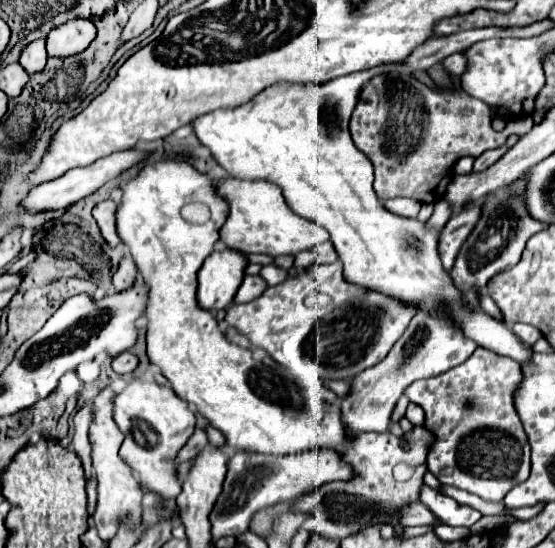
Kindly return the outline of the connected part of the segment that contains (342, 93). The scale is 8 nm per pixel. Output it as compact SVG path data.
M409 56L407 62L401 62L399 66L395 64L375 66L375 70L363 70L363 74L347 74L343 78L335 78L321 86L277 82L277 86L269 86L267 90L259 92L251 102L245 102L243 106L237 106L231 110L215 110L211 114L203 114L195 118L191 126L199 142L211 150L213 158L227 174L235 178L269 180L279 184L283 190L283 196L287 198L287 204L297 214L321 224L331 234L331 242L339 254L339 260L343 262L343 276L347 282L367 290L379 290L379 294L387 294L389 298L395 298L397 302L403 302L407 306L415 306L421 312L439 312L445 318L449 318L455 326L461 326L459 330L467 338L471 338L477 346L495 350L495 354L505 354L509 358L515 358L515 362L523 364L527 362L527 358L531 358L533 348L525 344L501 320L491 318L483 310L471 308L469 304L465 304L463 292L455 286L455 282L451 282L451 274L443 270L443 264L439 258L439 234L441 234L441 228L445 228L445 224L451 218L451 206L445 200L439 200L433 216L427 222L389 214L389 210L381 206L383 202L377 198L373 190L371 160L363 152L359 152L359 148L353 144L349 134L351 112L359 102L361 88L375 74L385 74L391 70L401 70L401 72L425 70L429 66L439 64L443 58L445 56Z

